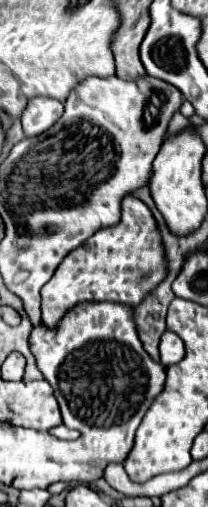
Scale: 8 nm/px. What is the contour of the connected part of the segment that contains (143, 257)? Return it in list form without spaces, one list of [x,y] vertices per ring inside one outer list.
[[[127,195],[123,199],[121,221],[97,231],[79,249],[73,249],[59,265],[53,279],[43,285],[41,321],[45,327],[55,329],[77,303],[85,301],[115,301],[137,307],[167,277],[167,273],[169,263],[151,209],[141,199]]]

